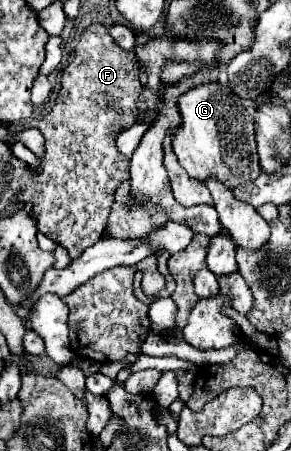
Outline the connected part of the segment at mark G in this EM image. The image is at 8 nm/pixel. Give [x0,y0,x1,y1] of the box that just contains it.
[172,82,260,190]

